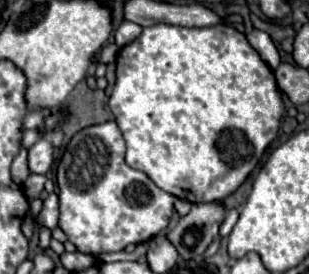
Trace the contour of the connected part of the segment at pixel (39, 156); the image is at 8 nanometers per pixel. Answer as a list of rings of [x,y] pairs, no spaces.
[[[41,138],[29,148],[29,170],[35,174],[45,174],[53,164],[53,144]]]

